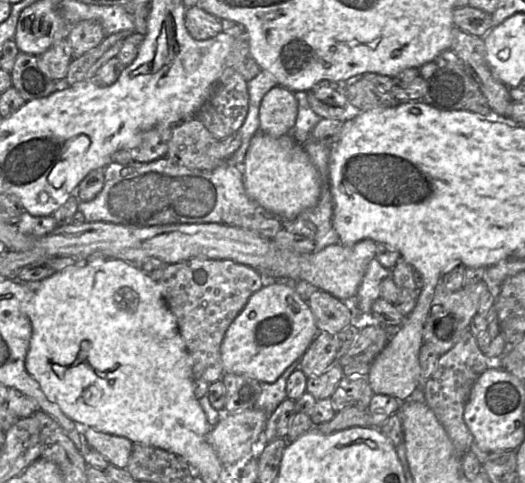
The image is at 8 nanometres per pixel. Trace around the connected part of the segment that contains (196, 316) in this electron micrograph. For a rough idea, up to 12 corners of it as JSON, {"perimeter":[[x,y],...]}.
{"perimeter":[[229,259],[167,265],[159,285],[194,379],[221,379],[225,332],[260,274]]}

